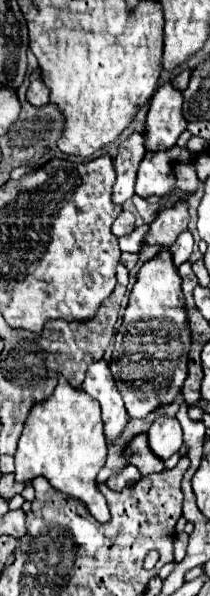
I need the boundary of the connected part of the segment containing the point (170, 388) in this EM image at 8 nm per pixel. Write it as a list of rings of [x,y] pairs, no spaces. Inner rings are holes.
[[[161,248],[161,252],[147,260],[137,272],[137,282],[131,290],[123,324],[115,336],[113,358],[109,362],[131,418],[145,418],[151,410],[161,406],[161,402],[173,402],[187,378],[189,344],[191,330],[187,326],[181,278],[177,266],[171,262],[171,252]],[[147,332],[149,350],[145,350]]]

